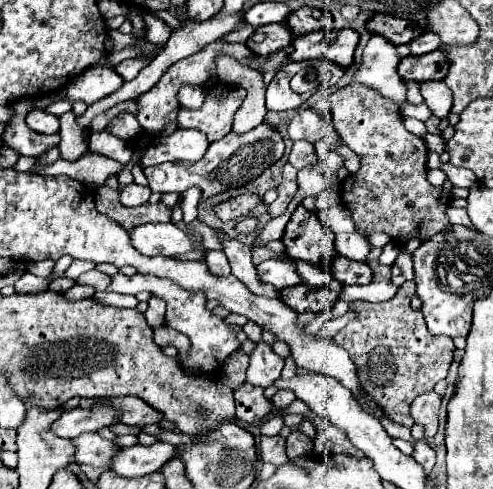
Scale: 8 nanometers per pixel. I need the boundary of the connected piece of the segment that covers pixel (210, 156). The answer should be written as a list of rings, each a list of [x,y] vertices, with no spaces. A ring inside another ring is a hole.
[[[260,123],[252,131],[246,133],[228,133],[220,141],[210,143],[206,155],[198,163],[160,163],[154,167],[146,167],[144,175],[148,177],[148,185],[152,193],[182,193],[190,187],[198,187],[202,191],[202,199],[224,193],[228,189],[242,187],[256,177],[260,177],[270,165],[274,165],[284,155],[285,144],[278,129],[270,123]]]

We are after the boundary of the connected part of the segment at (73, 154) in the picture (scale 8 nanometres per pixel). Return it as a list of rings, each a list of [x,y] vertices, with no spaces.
[[[68,111],[58,117],[60,119],[60,153],[62,159],[76,161],[84,155],[88,147],[88,133],[76,125],[74,111]]]

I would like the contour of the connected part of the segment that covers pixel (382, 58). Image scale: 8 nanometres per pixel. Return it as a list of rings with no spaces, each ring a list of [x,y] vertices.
[[[372,35],[364,47],[362,63],[354,71],[352,81],[378,91],[382,97],[400,107],[406,103],[406,85],[396,75],[398,59],[400,55],[396,53],[396,47],[392,43],[388,43],[380,35]]]

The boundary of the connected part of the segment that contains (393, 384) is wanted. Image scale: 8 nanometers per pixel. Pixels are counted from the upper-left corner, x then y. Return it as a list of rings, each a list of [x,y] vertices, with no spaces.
[[[406,281],[388,301],[352,301],[350,309],[356,313],[356,317],[334,337],[336,343],[350,353],[364,393],[384,409],[388,419],[404,427],[414,425],[408,411],[410,403],[418,395],[432,391],[432,387],[446,377],[454,353],[454,343],[450,337],[432,335],[426,329],[422,311],[410,305],[414,295],[414,283]]]

